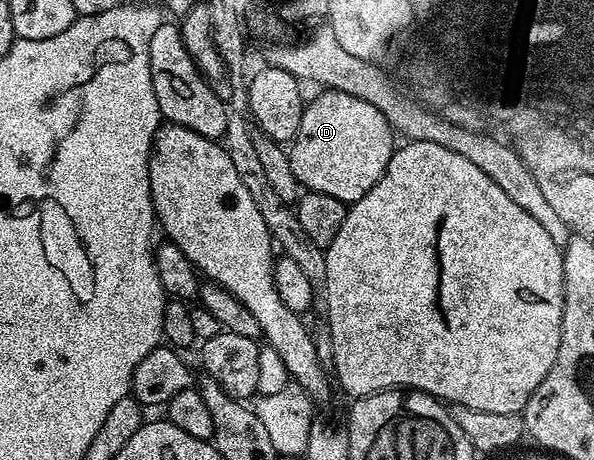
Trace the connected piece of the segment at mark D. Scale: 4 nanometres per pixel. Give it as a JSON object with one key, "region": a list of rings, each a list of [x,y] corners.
{"region":[[[332,88],[322,89],[320,93],[314,102],[313,99],[306,101],[303,120],[299,120],[299,132],[288,147],[291,168],[306,191],[323,192],[327,196],[335,196],[335,200],[352,204],[359,201],[383,176],[395,149],[395,131],[383,112],[367,104],[367,100],[359,100]]]}

